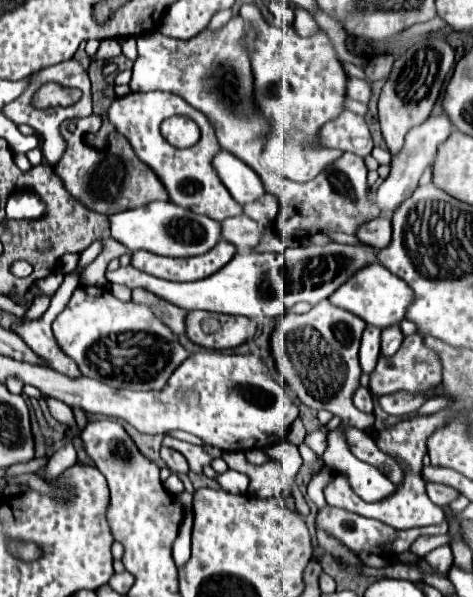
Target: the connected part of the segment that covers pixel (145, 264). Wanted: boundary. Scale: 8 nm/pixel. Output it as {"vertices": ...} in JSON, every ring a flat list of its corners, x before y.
{"vertices":[[220,239,218,245,214,245,214,249,210,249,208,253,186,259,170,259,152,255,148,251,134,251,130,265,140,271,146,271,148,275,168,281,198,281,224,267,234,257,234,253,236,247]]}

